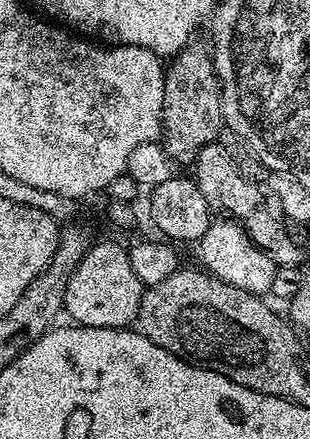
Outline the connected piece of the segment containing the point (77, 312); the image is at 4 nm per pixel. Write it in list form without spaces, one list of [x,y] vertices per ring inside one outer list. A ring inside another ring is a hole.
[[[105,241],[102,245],[94,244],[90,247],[87,255],[83,255],[79,267],[75,267],[75,271],[67,283],[64,312],[67,317],[69,313],[68,320],[70,322],[79,325],[99,327],[100,329],[123,329],[132,326],[136,322],[137,313],[141,310],[142,292],[141,280],[131,268],[128,248],[124,244],[121,246],[116,245],[113,241]]]

